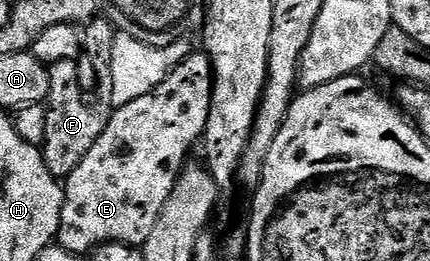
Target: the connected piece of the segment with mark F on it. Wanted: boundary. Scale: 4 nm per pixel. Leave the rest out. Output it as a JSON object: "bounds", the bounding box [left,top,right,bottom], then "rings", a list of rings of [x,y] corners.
{"bounds":[42,60,105,180],"rings":[[[63,60],[50,64],[49,93],[47,94],[45,117],[45,141],[42,145],[43,160],[56,179],[66,180],[68,175],[85,161],[85,153],[93,149],[93,141],[101,137],[105,115],[90,103],[88,92],[81,89],[77,79],[76,60]]]}

